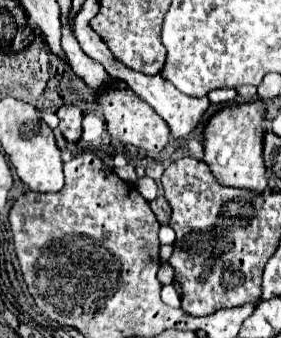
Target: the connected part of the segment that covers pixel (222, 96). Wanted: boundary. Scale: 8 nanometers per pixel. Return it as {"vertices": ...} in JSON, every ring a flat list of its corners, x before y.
{"vertices":[[233,88,215,89,208,94,208,99,210,99,210,103,212,103,212,105,232,101,234,97,236,97,236,91]]}

